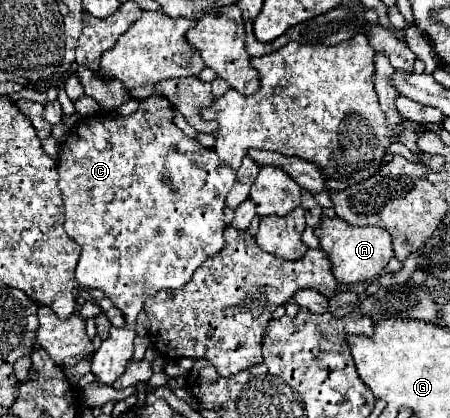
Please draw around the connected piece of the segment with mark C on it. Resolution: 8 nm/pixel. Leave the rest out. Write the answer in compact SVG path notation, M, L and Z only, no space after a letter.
M153 94L147 100L143 100L139 104L139 108L129 114L129 116L107 116L107 114L93 114L93 116L85 116L81 118L81 122L77 126L73 126L69 130L69 134L65 136L65 140L61 142L61 150L57 156L57 170L59 170L59 188L61 188L61 196L63 196L63 206L65 206L65 232L81 246L81 258L77 262L75 268L75 278L79 284L89 286L89 288L99 288L125 316L125 326L121 328L111 328L109 338L101 344L101 348L93 354L91 360L91 372L97 376L97 382L111 386L123 372L125 372L125 364L131 360L133 356L133 340L135 340L135 318L139 316L139 312L145 308L145 300L153 294L157 294L163 288L181 288L183 284L187 284L193 276L193 272L203 264L205 258L217 254L225 240L223 240L223 230L225 230L225 220L223 220L223 206L225 206L225 196L231 190L233 182L235 182L235 170L229 168L213 148L205 148L201 146L197 140L189 138L187 134L183 134L183 130L179 130L173 120L171 120L171 104L167 98Z

